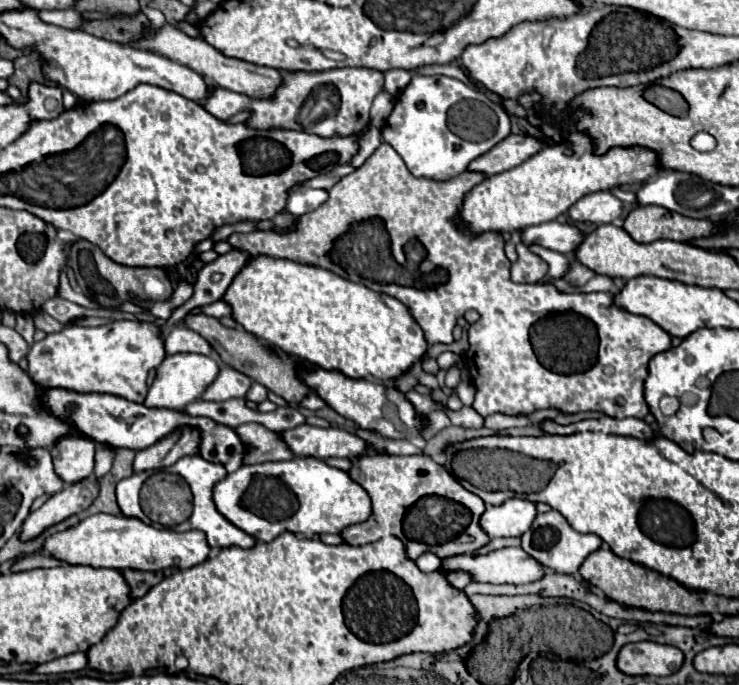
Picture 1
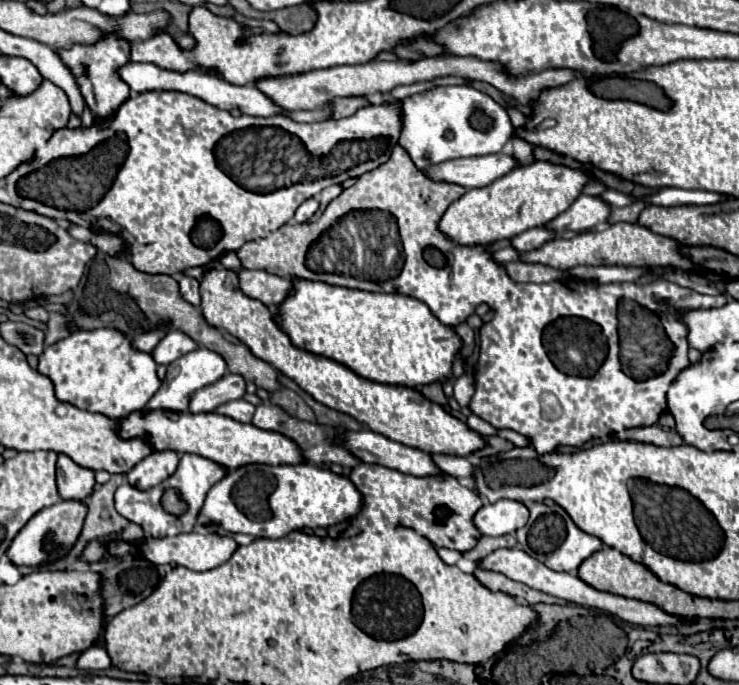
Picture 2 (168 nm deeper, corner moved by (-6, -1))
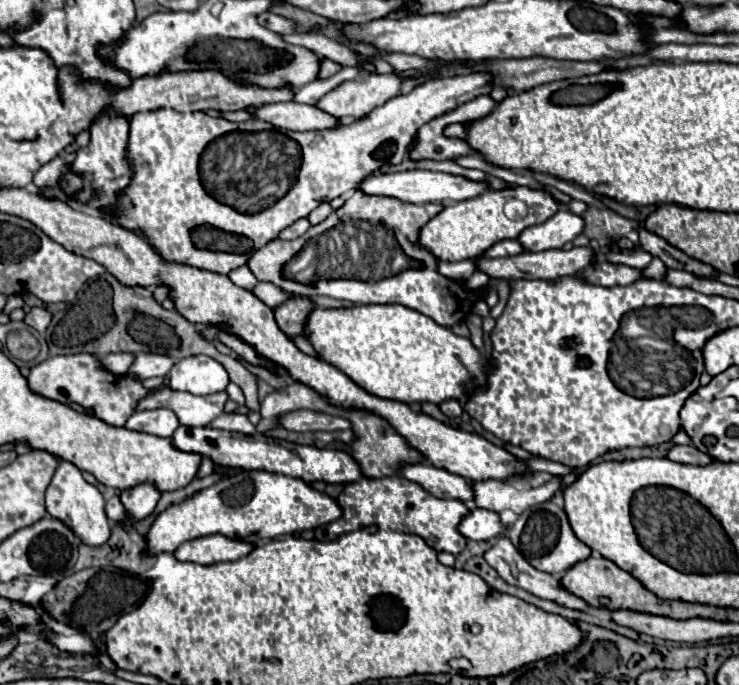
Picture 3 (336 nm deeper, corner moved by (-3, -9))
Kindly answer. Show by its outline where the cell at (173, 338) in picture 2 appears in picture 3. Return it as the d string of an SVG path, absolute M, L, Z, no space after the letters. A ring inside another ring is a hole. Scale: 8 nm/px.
M139 354L135 356L133 364L127 370L127 376L133 380L147 380L153 376L165 376L173 368L173 360L169 356L159 356L159 354Z

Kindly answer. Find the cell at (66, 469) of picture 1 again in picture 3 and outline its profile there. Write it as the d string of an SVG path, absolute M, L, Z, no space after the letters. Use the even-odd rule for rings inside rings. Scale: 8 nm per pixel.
M61 462L55 470L55 476L47 488L47 496L45 496L45 506L49 516L57 518L59 522L63 522L65 526L69 526L73 530L73 534L85 542L87 546L103 546L109 536L111 536L111 524L105 516L105 500L101 496L101 492L91 486L89 482L85 482L85 478L81 476L81 470L77 466L73 466L71 462Z

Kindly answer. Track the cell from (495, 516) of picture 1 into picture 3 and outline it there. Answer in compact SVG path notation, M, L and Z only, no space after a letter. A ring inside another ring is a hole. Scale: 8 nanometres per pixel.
M475 508L459 524L459 532L469 540L491 540L503 532L499 514Z

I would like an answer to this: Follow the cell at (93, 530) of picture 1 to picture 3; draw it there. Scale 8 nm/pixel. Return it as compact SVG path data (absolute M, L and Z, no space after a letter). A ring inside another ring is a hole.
M223 534L215 536L203 536L189 542L183 542L175 556L183 562L195 562L195 564L215 564L215 562L229 562L239 560L245 554L251 552L251 544L245 540L231 540Z

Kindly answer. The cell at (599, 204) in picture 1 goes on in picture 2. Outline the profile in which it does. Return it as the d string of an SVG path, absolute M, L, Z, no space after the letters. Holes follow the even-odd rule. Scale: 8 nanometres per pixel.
M582 194L566 212L548 222L548 228L552 228L556 234L562 234L564 230L586 232L598 224L608 222L610 212L610 204L606 204L600 196Z

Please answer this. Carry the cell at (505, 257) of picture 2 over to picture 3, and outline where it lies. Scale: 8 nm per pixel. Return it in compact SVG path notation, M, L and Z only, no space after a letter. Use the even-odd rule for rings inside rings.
M476 270L472 276L465 282L466 288L472 291L478 291L486 287L489 282L489 276L484 272Z

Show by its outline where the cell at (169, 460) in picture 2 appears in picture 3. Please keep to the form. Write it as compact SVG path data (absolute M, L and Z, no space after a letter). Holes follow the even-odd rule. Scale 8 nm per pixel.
M139 484L131 490L123 490L119 494L119 498L127 512L125 526L131 528L135 522L141 522L147 516L151 516L159 502L159 496L161 496L161 492L153 484Z

